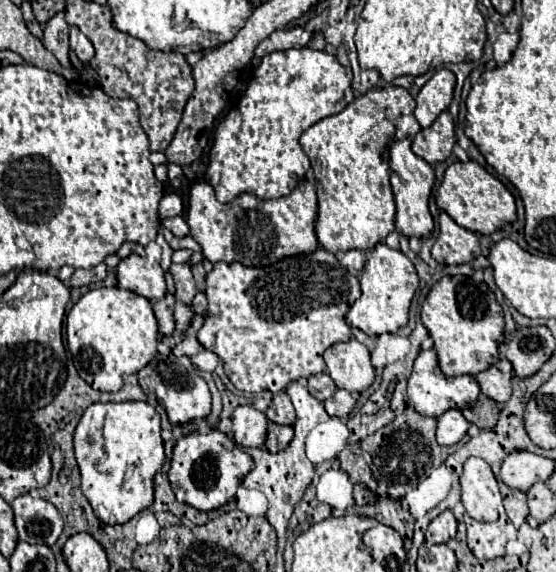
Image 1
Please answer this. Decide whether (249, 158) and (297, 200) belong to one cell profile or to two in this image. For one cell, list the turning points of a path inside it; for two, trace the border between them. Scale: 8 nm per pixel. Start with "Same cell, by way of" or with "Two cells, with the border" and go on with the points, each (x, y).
Two cells, with the border (236, 199), (244, 193), (253, 194), (253, 196), (265, 200), (283, 198), (283, 196), (291, 194), (294, 187), (298, 186), (298, 183), (309, 178)

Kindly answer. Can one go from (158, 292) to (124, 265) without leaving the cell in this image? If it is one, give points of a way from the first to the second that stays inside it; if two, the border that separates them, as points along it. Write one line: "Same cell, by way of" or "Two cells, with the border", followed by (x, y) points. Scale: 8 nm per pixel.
Same cell, by way of (155, 280)

